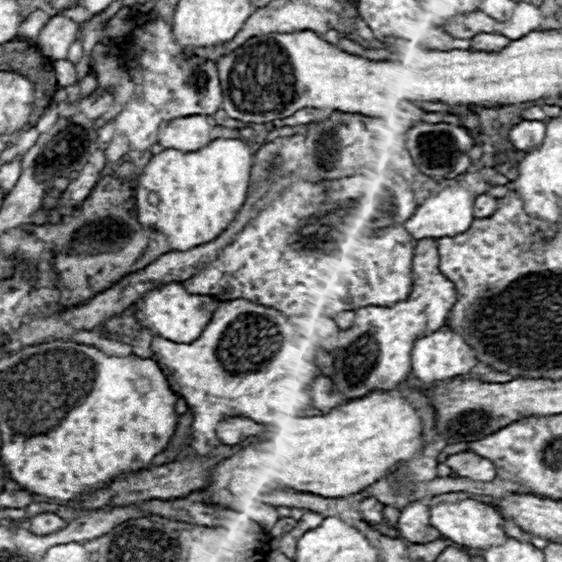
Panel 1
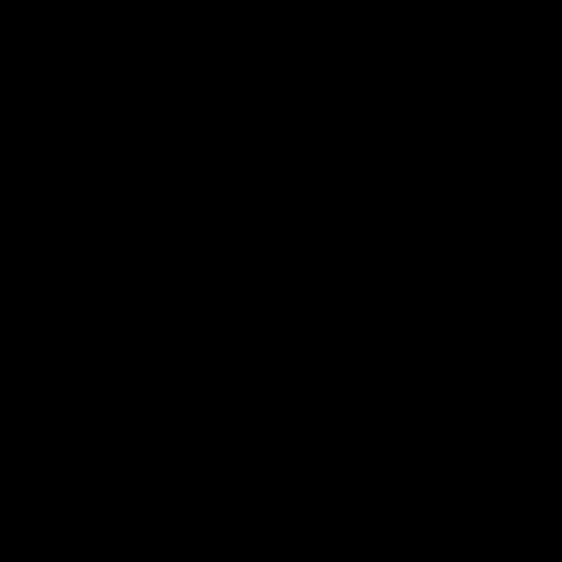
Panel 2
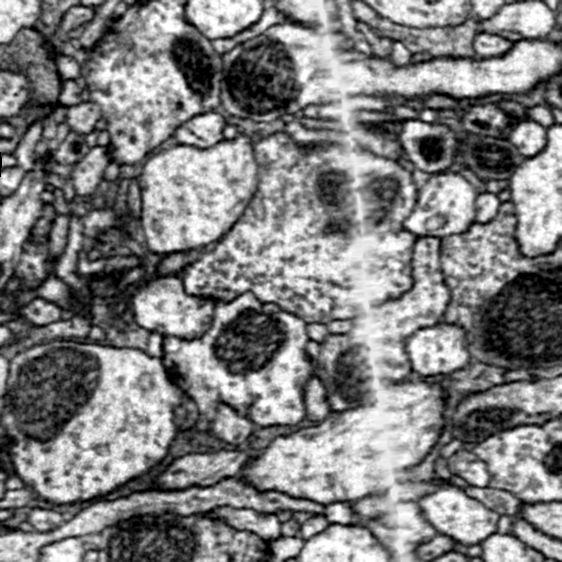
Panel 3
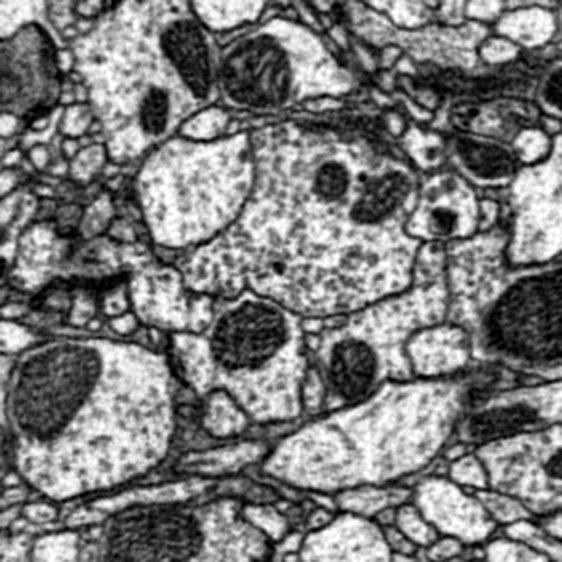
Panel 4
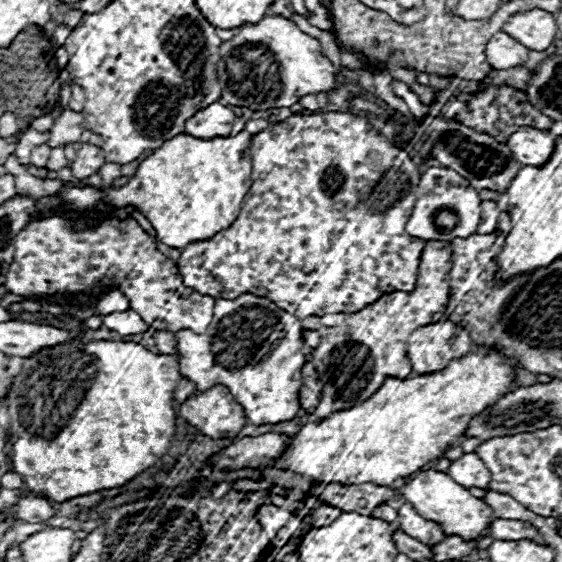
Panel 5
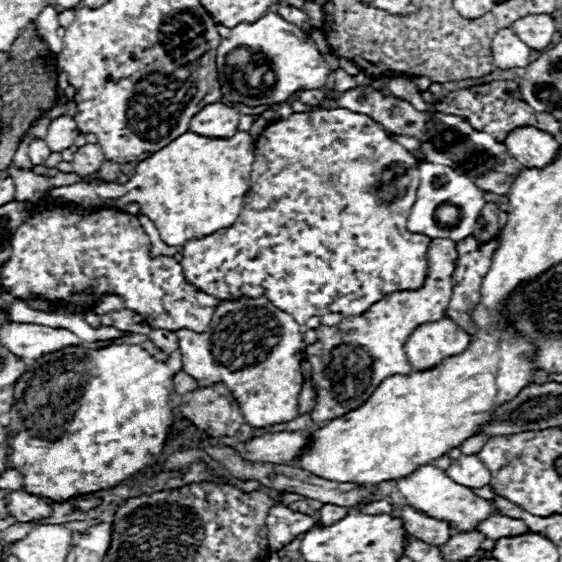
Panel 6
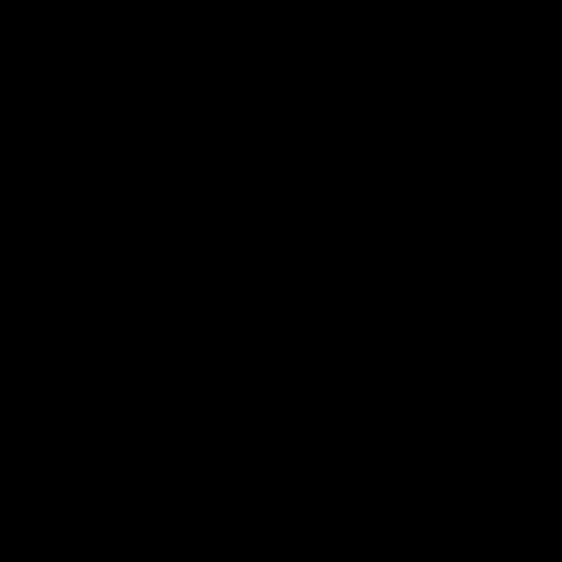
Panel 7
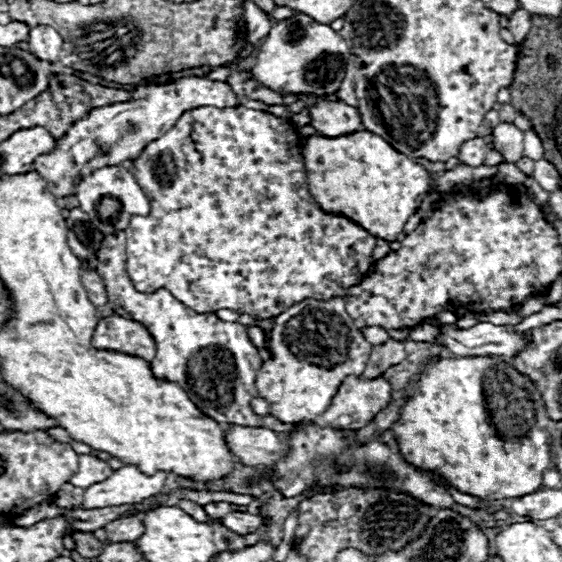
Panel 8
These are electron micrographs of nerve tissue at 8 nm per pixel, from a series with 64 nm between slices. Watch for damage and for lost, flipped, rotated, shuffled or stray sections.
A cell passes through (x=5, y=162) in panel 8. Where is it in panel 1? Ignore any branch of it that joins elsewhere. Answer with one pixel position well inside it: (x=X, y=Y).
(x=527, y=135)

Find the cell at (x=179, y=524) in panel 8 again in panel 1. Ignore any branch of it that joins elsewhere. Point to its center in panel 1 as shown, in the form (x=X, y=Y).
(x=335, y=548)

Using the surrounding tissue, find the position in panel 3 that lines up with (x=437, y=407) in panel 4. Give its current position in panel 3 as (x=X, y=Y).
(x=436, y=402)

